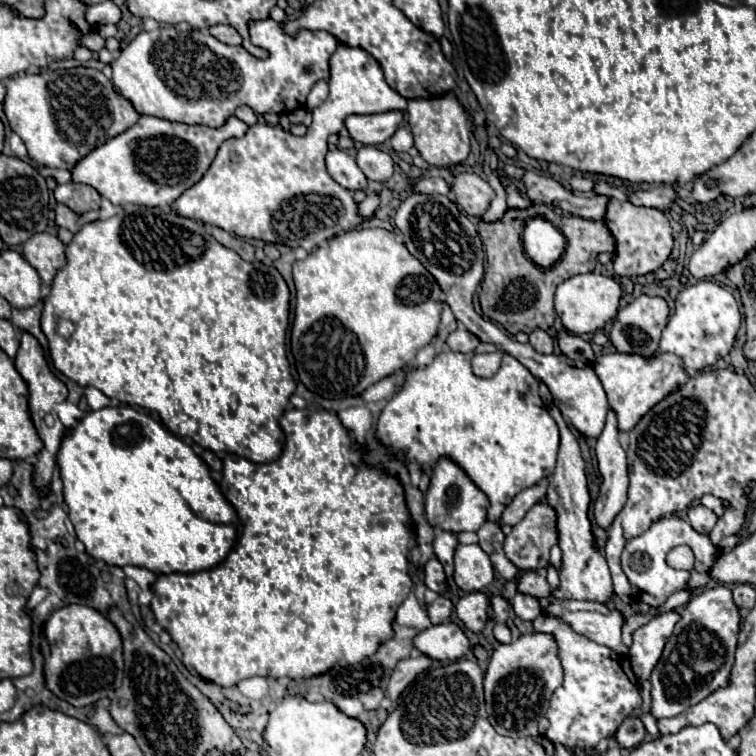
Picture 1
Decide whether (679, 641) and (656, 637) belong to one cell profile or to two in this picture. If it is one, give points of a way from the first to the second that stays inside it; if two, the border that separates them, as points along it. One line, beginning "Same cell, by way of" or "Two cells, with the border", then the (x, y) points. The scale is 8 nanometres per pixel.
Two cells, with the border (649, 681), (651, 673), (660, 661), (668, 638), (672, 636), (676, 624), (680, 621), (680, 610)

